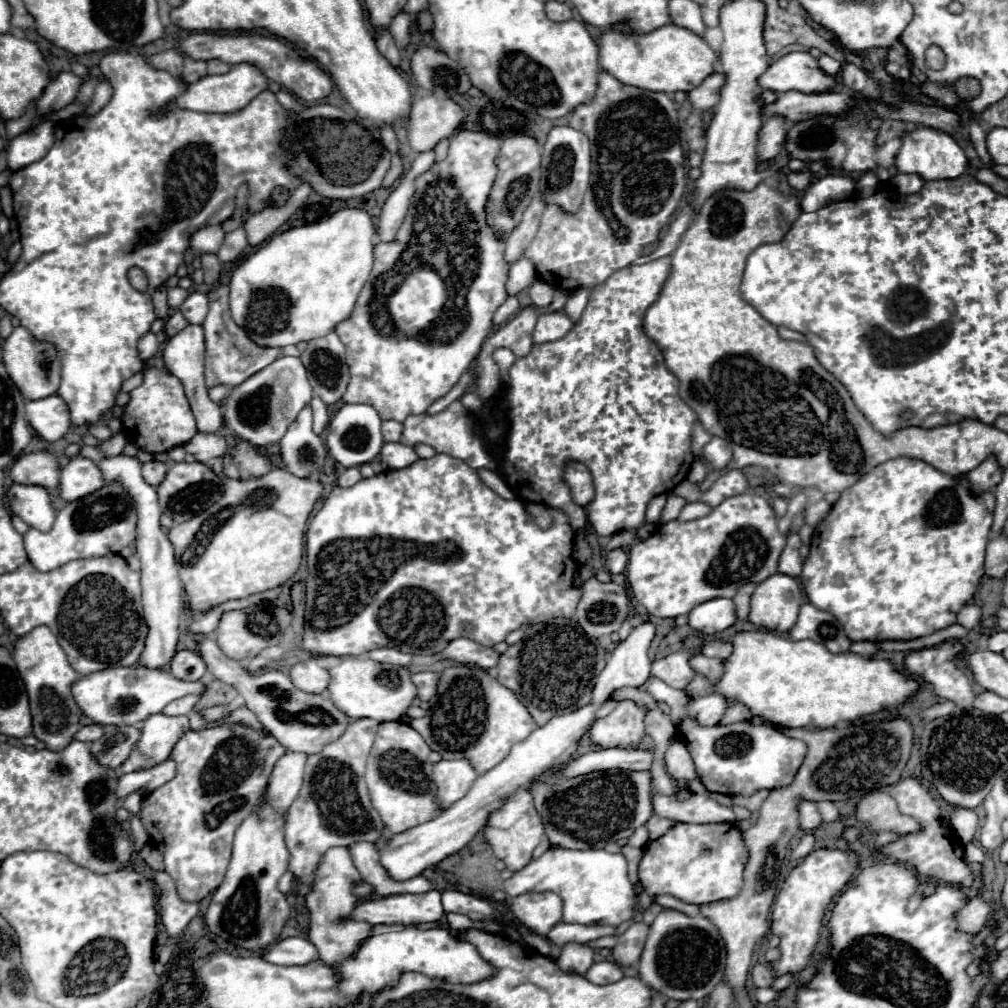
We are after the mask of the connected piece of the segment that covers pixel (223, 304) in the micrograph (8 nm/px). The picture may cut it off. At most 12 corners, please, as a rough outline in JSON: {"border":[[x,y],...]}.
{"border":[[228,286],[208,292],[206,388],[238,386],[278,358],[230,320]]}

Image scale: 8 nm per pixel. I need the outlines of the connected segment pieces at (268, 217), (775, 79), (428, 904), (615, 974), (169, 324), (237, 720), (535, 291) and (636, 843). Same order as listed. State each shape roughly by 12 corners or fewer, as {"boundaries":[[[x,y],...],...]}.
{"boundaries":[[[302,184],[282,208],[264,208],[244,224],[252,246],[266,240],[306,202]],[[808,52],[778,58],[758,84],[774,92],[826,92],[834,76]],[[442,894],[366,900],[354,918],[368,924],[420,924],[444,916]],[[608,960],[594,964],[586,980],[600,986],[624,978],[622,968]],[[180,310],[168,316],[166,334],[174,336],[188,326]],[[246,706],[236,708],[228,722],[262,728]],[[536,280],[528,288],[530,304],[546,308],[552,302],[554,286]],[[646,826],[638,830],[626,840],[628,846],[642,848],[648,842]]]}

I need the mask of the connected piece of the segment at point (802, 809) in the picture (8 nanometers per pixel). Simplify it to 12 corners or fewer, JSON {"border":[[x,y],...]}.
{"border":[[798,802],[800,828],[814,830],[822,824],[816,804]]}

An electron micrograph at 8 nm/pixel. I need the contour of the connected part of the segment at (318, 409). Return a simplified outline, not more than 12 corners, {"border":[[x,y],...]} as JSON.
{"border":[[312,398],[314,432],[320,434],[328,424],[328,408]]}

